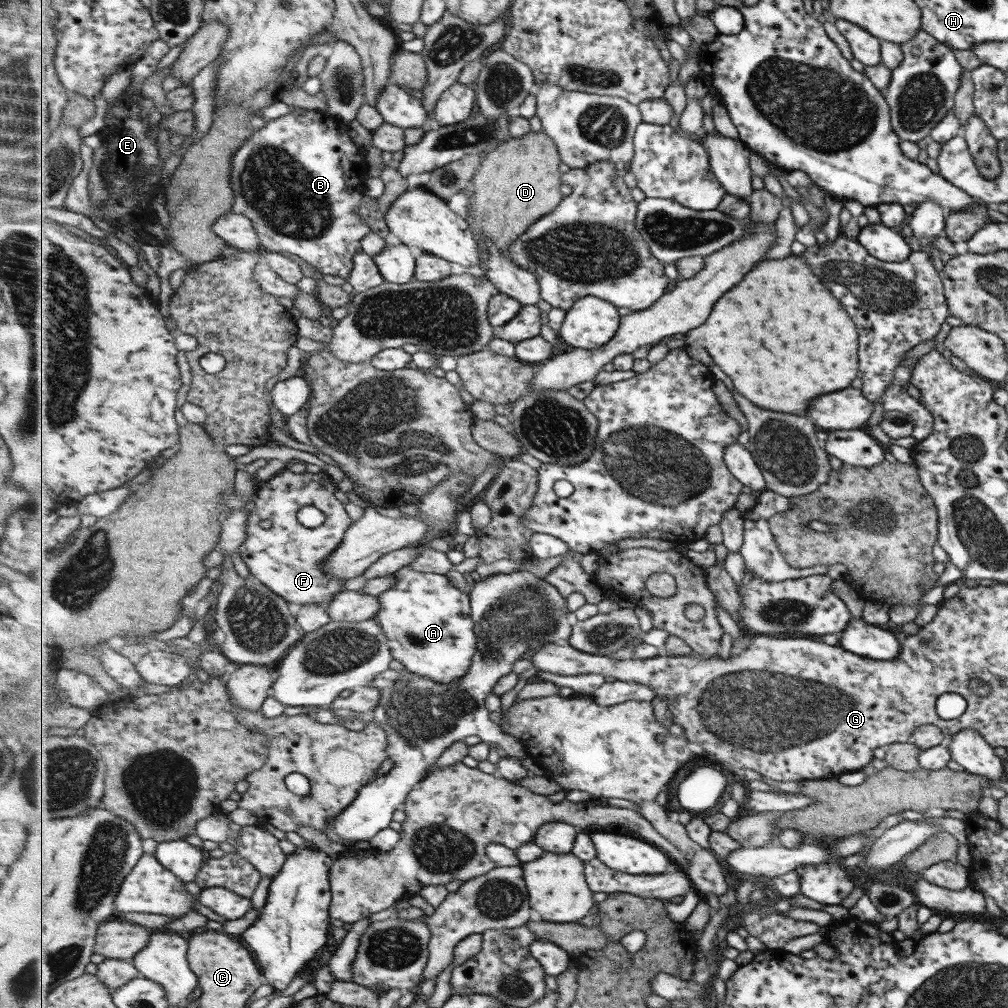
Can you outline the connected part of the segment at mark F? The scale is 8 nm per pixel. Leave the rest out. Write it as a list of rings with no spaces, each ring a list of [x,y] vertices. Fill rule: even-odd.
[[[286,469],[279,475],[270,476],[270,479],[257,490],[252,501],[249,522],[247,522],[247,540],[235,551],[242,556],[245,564],[249,567],[250,574],[289,603],[300,606],[319,604],[324,610],[327,610],[329,604],[333,602],[333,598],[343,592],[345,578],[326,574],[322,569],[322,564],[335,549],[341,546],[343,538],[354,524],[353,520],[349,518],[349,514],[345,512],[343,502],[339,502],[339,498],[335,498],[336,490],[338,488],[331,480],[331,476],[324,473],[324,471],[318,474],[309,474],[309,472],[298,474]],[[303,506],[315,506],[322,510],[327,516],[325,524],[321,524],[319,528],[303,526],[297,518],[297,513]],[[263,520],[269,520],[271,528],[268,530],[261,528],[261,521]]]

